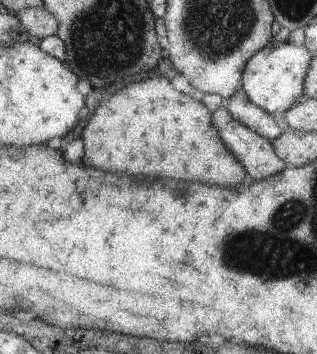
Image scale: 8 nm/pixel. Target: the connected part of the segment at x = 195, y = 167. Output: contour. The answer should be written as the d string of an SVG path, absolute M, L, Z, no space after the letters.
M156 76L130 84L122 92L116 92L106 102L100 102L86 126L79 129L86 144L84 164L104 170L118 172L130 178L176 178L176 180L196 180L216 186L241 186L249 175L247 169L220 137L213 124L213 114L200 100L175 89L166 76Z

